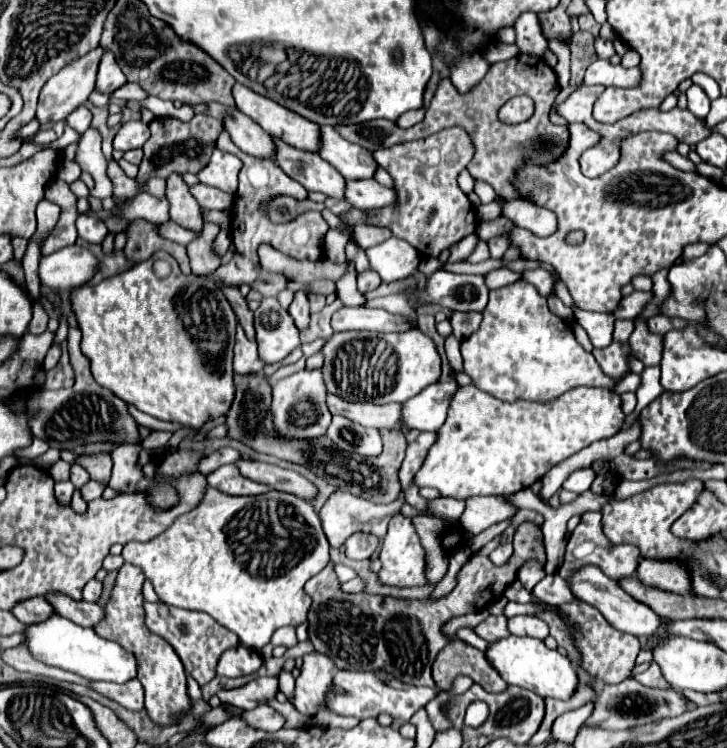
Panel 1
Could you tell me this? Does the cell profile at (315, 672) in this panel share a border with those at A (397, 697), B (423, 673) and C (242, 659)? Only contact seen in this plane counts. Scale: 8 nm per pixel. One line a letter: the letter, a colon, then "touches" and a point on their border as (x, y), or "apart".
A: touches (328, 688)
B: touches (329, 656)
C: apart

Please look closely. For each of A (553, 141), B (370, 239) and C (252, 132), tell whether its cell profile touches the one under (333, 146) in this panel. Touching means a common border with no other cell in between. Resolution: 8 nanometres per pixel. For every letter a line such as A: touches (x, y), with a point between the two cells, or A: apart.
A: touches (350, 140)
B: apart
C: apart

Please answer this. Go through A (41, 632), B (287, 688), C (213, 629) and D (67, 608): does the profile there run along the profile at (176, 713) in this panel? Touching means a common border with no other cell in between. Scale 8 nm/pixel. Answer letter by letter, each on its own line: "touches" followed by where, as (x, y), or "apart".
A: touches (119, 646)
B: apart
C: touches (163, 638)
D: touches (100, 618)

